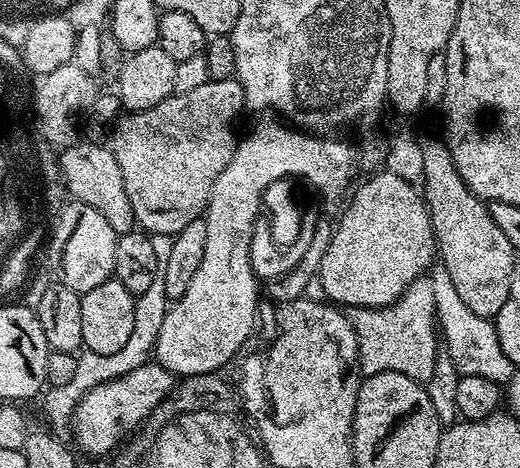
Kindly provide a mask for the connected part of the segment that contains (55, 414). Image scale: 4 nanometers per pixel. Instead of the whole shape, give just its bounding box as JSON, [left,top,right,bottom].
[42,280,170,439]

